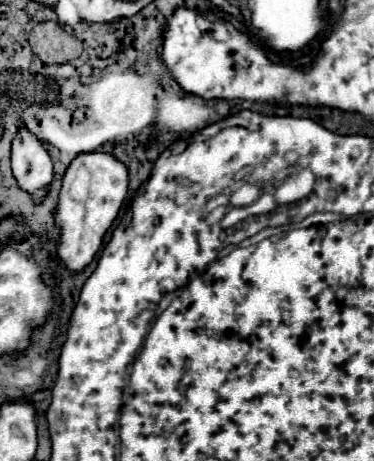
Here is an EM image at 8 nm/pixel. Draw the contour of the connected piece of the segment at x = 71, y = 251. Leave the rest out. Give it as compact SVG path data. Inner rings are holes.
M81 152L69 164L63 176L63 188L57 202L57 224L61 228L59 258L73 272L81 272L101 248L103 236L117 218L117 212L129 190L127 166L109 152Z

